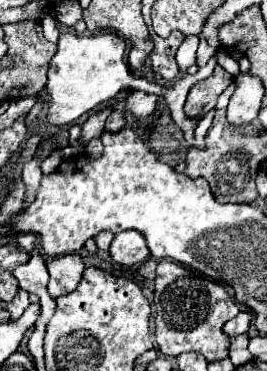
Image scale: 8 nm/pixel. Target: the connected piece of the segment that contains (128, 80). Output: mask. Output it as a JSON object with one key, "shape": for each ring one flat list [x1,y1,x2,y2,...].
{"shape":[[64,32,60,34,58,40,58,52,54,54,48,70,48,84,46,92,50,94,50,104,48,104,48,122,54,126,64,126,76,122,80,116,88,114,102,102,112,100,118,92,124,88,132,88,146,93,163,96,170,108,172,119,175,124,184,132,185,140,194,144,194,130,198,121,188,118,184,113,184,103,190,88,198,81,208,78,214,68,218,65,217,56,210,58,205,67,202,67,195,74,185,74,176,80,169,87,161,86,157,83,149,82,143,77,135,77,130,72,126,62,124,62,124,50,126,44,120,36,116,34,94,34,94,36,78,36]]}

